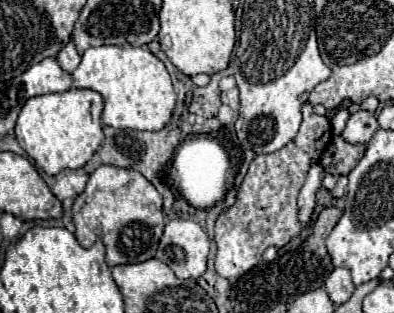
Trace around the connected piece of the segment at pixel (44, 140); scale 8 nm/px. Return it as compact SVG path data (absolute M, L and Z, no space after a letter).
M72 88L60 94L34 96L20 110L16 122L16 140L34 160L34 164L48 176L56 176L66 168L82 168L104 140L100 120L102 108L104 100L94 90Z

